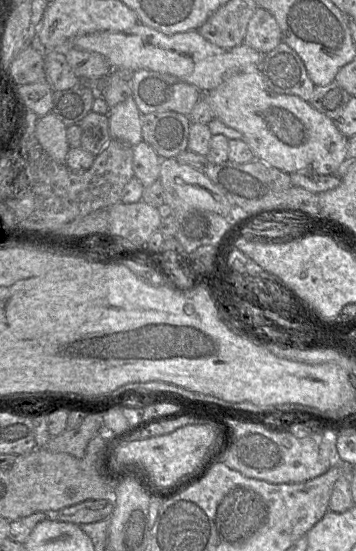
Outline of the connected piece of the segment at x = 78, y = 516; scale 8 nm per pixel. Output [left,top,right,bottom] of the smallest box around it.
[45,500,114,524]

